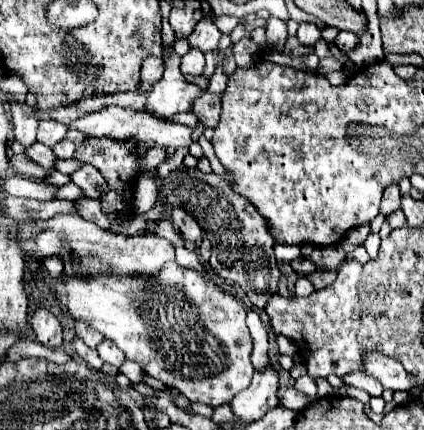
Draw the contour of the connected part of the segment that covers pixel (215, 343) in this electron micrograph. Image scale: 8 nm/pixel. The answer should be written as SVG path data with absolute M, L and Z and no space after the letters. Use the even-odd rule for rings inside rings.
M177 262L165 264L157 276L93 276L93 280L83 280L83 276L59 276L51 286L57 302L65 316L73 320L83 320L95 330L99 330L107 340L119 346L127 360L137 362L145 374L161 380L165 386L179 390L191 402L203 402L211 408L227 404L241 388L245 388L249 374L249 354L253 340L245 324L245 308L235 296L223 292L215 282L201 276L197 270L179 266ZM231 370L247 370L233 374Z

